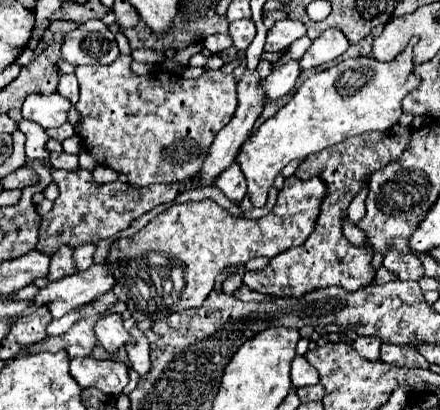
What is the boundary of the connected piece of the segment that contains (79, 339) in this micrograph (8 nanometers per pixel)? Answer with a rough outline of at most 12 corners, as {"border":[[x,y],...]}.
{"border":[[97,316],[79,320],[61,336],[25,346],[19,356],[65,350],[71,358],[91,356]]}

